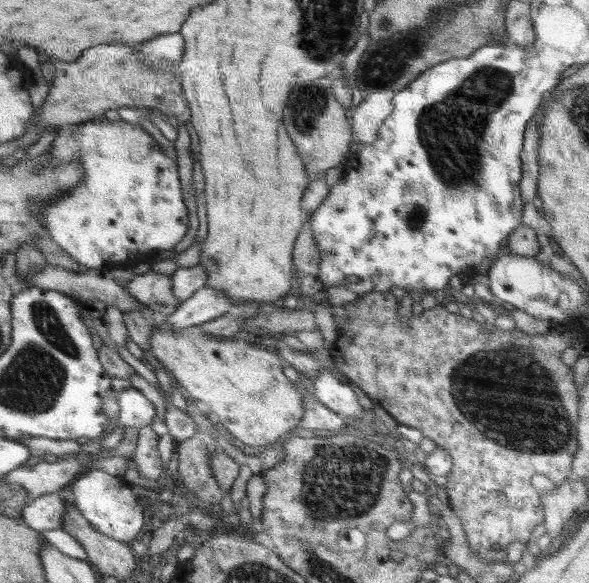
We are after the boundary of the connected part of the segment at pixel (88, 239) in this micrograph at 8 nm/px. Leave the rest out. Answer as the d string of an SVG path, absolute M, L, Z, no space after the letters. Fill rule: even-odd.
M103 118L91 119L77 125L70 125L59 130L58 135L51 144L52 148L49 150L50 160L47 160L47 165L67 165L67 163L75 163L81 161L83 163L83 181L75 188L71 188L67 194L51 200L49 206L45 206L43 210L39 210L39 221L43 223L46 228L46 233L49 239L55 242L60 248L63 248L72 258L85 266L87 271L93 270L107 270L112 267L135 266L140 261L147 258L147 254L155 252L155 250L173 250L175 245L179 244L186 232L188 231L189 218L188 212L183 201L183 191L181 190L181 180L177 173L177 163L172 158L163 153L162 148L157 141L147 133L141 125L131 124L123 120L119 122L111 122Z

